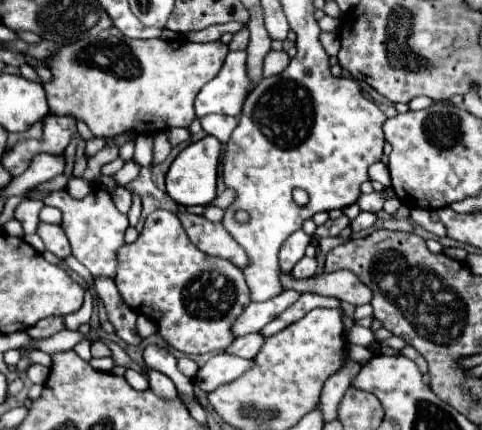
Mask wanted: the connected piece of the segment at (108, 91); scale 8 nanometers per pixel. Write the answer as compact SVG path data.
M109 27L105 31L101 31L101 35L93 37L93 39L81 39L81 41L75 41L71 45L65 45L63 49L59 49L59 53L55 53L51 59L49 59L49 67L53 71L53 81L45 83L45 91L47 91L47 101L49 101L49 109L51 113L55 115L73 115L75 119L81 119L87 123L87 127L93 131L93 135L103 135L103 137L115 137L127 129L135 129L137 133L147 133L147 135L155 135L159 131L169 131L173 127L189 127L191 121L195 119L195 107L193 107L193 101L197 97L197 93L201 91L201 87L211 81L219 69L223 67L225 63L225 57L227 57L229 49L227 45L223 45L221 41L211 41L211 43L191 43L191 41L161 41L161 39L127 39L125 35L121 35L121 31L117 31L117 27Z

